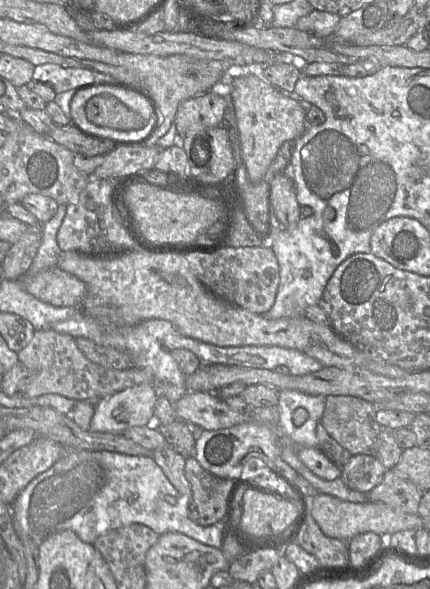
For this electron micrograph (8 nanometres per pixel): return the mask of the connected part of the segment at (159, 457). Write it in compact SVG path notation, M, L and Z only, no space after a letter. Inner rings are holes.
M166 444L152 451L152 457L171 484L182 495L191 497L191 486L185 476L186 458L176 452L170 444Z

